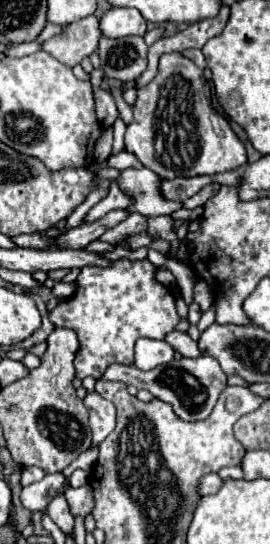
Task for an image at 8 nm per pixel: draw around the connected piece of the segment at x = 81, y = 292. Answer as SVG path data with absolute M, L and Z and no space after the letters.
M121 258L105 268L101 266L85 266L79 272L79 280L77 284L77 292L69 298L59 302L51 314L49 320L55 326L65 326L65 328L73 328L81 340L79 352L75 356L75 370L77 370L77 378L85 378L85 376L93 376L93 378L101 378L101 372L105 370L105 366L109 366L111 362L119 362L119 364L133 364L133 346L135 340L139 336L151 336L151 338L161 338L171 332L179 323L180 317L175 308L175 298L169 294L167 286L163 286L161 282L155 280L155 272L157 268L145 258L145 260L127 260Z

